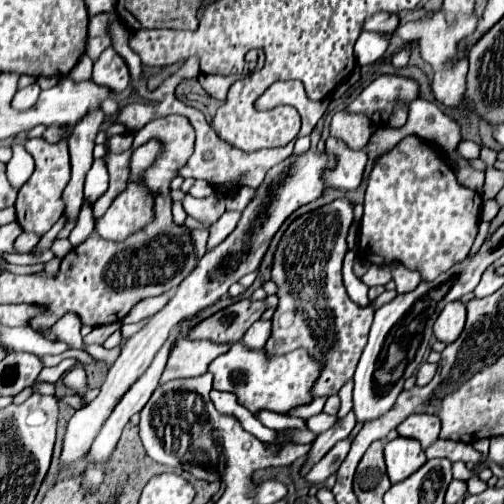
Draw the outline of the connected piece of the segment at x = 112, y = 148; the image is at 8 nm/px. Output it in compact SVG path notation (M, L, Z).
M134 134L129 135L115 135L107 141L107 149L109 152L120 154L132 146Z

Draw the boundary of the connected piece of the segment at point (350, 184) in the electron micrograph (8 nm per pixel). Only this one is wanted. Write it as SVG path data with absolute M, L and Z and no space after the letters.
M333 137L326 140L325 151L337 155L337 167L325 173L325 181L335 189L345 189L345 191L357 189L367 165L367 153L363 149L353 151Z

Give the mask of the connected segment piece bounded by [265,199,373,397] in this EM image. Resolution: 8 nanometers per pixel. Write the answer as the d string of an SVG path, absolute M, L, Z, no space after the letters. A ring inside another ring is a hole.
M337 199L299 217L285 231L271 269L271 279L279 285L279 307L273 315L273 333L265 349L271 355L279 355L305 347L313 357L325 357L325 367L313 387L313 397L335 395L353 379L357 359L373 323L373 309L357 307L349 299L341 279L341 265L347 253L345 237L351 221L353 203L349 199Z

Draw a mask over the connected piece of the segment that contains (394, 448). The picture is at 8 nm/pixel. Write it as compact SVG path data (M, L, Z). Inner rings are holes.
M395 437L385 445L387 477L391 483L399 483L413 475L427 461L421 445L415 439Z

